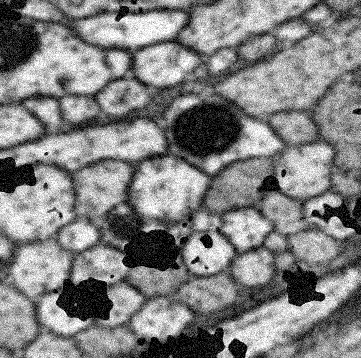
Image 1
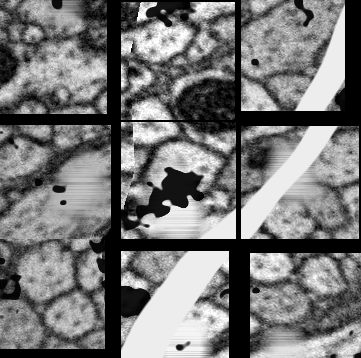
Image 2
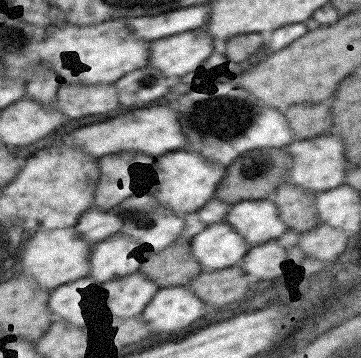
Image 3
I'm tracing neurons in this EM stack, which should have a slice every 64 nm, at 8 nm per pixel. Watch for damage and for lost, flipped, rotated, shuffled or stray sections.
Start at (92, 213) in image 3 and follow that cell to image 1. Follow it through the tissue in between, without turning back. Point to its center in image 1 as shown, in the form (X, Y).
(84, 234)

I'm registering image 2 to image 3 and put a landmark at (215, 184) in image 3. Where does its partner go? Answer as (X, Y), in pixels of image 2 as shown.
(221, 170)

